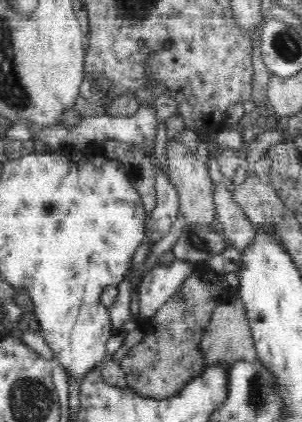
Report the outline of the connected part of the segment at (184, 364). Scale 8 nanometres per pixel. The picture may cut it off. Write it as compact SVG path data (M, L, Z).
M199 273L191 275L179 291L167 299L149 321L138 320L138 327L144 332L137 355L131 351L120 360L126 382L135 393L143 397L166 398L182 391L194 377L201 376L207 367L205 353L199 349L206 327L211 321L215 308L221 304L215 299L215 289L203 287L203 277Z

